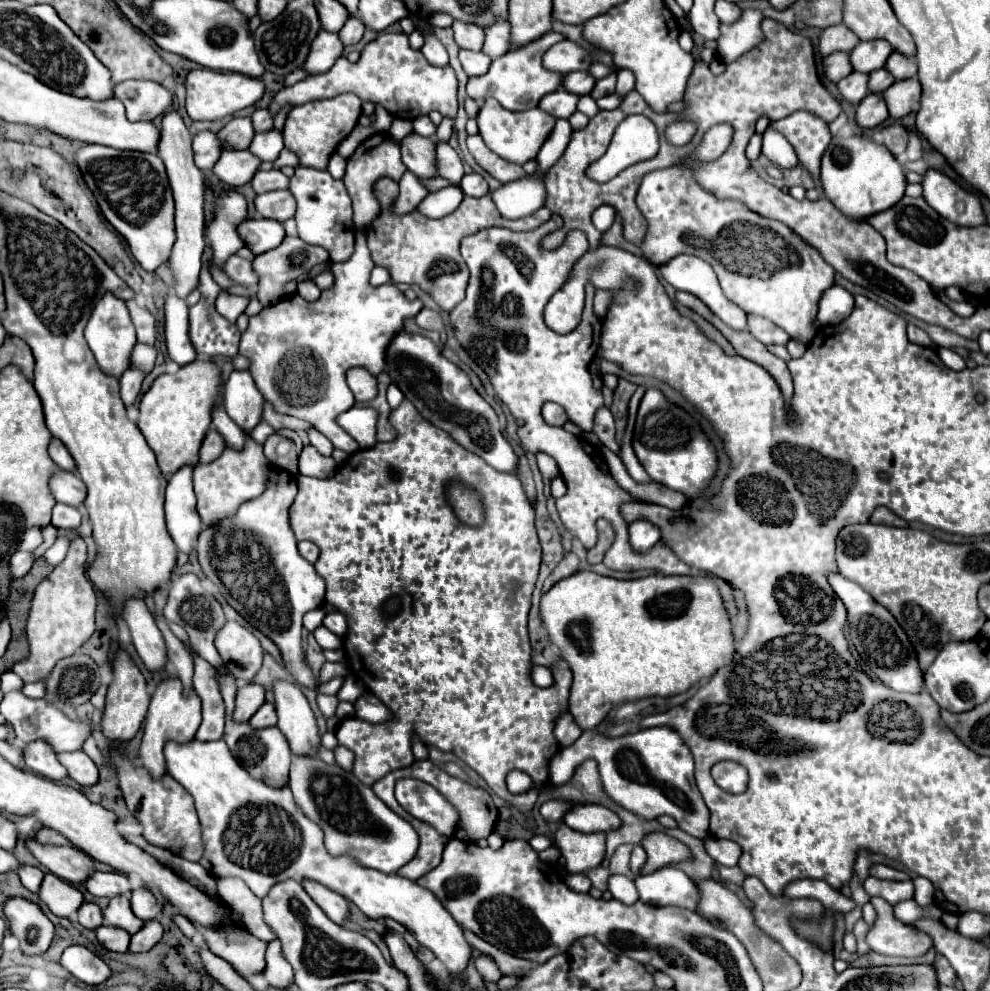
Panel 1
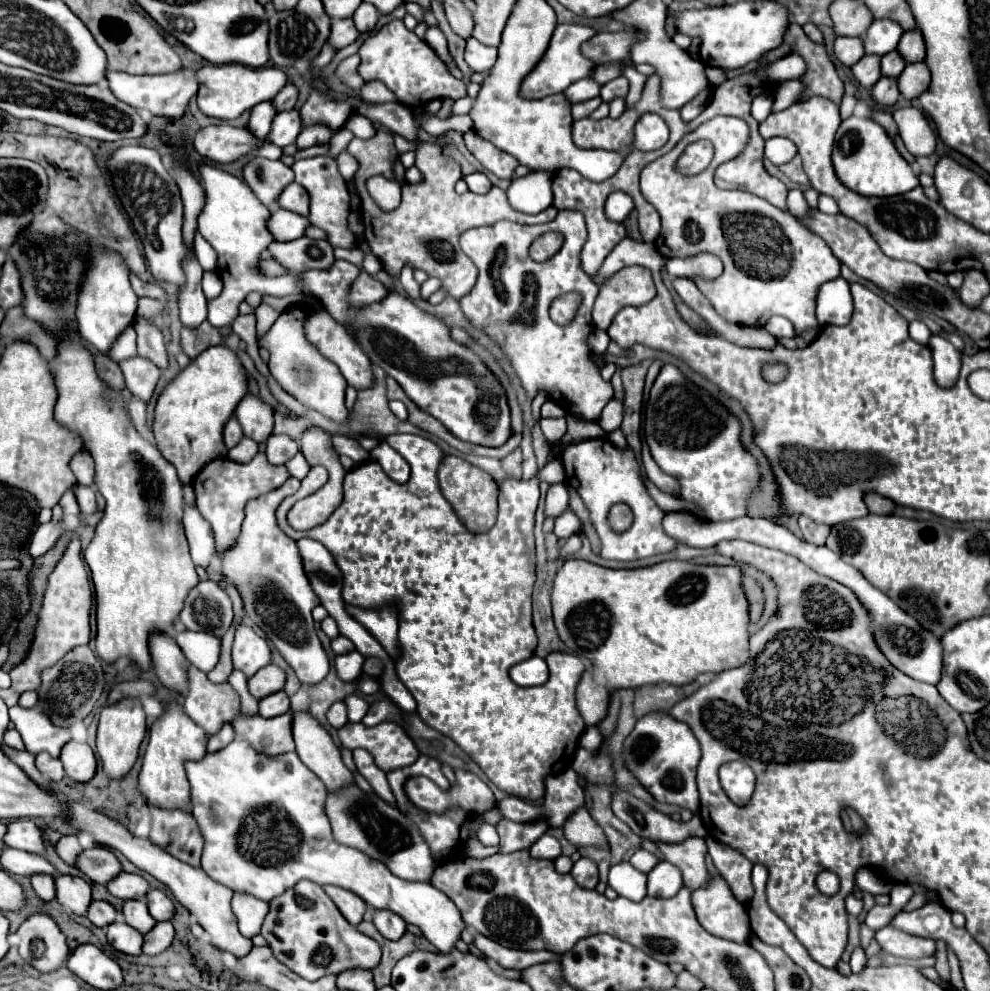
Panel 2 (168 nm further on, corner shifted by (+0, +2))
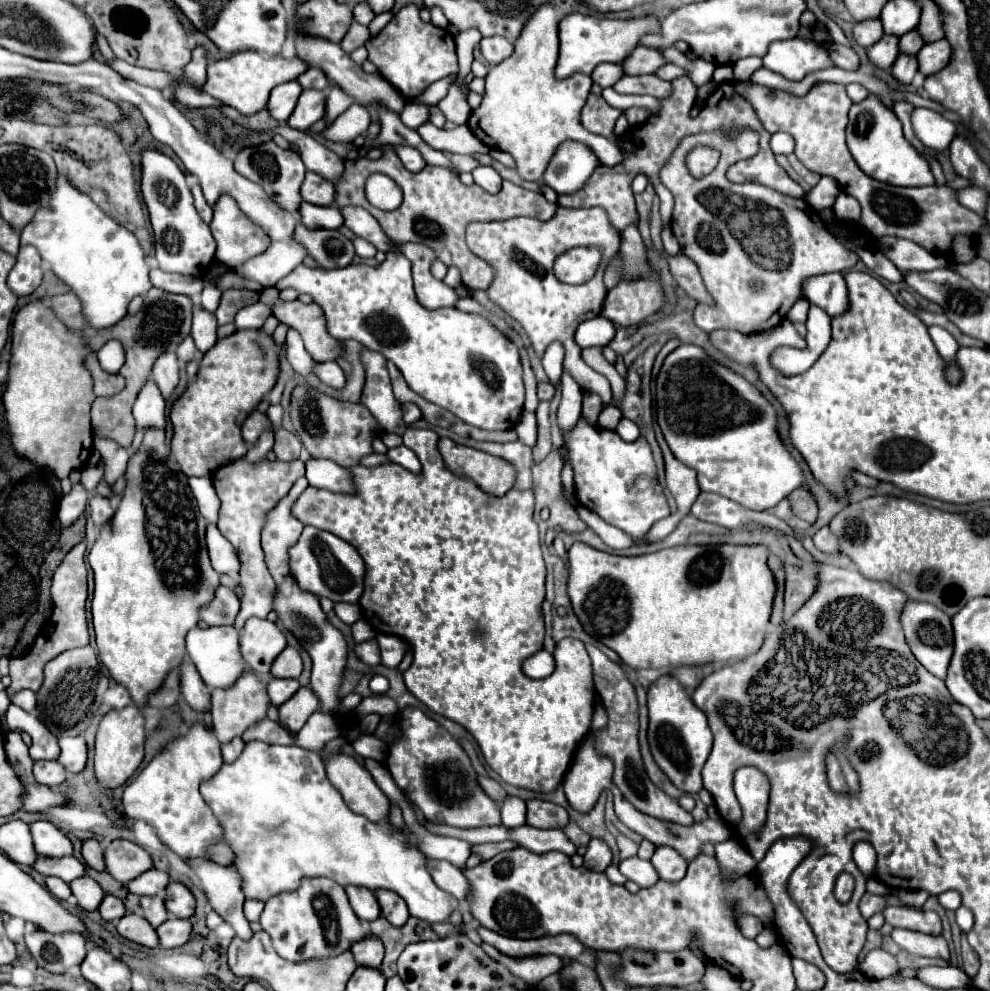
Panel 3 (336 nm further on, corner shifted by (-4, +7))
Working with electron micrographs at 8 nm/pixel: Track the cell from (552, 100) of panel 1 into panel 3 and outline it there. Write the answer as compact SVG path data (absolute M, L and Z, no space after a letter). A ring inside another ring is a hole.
M604 63L598 65L592 73L592 79L600 85L600 87L612 87L618 79L622 79L626 73L622 69L622 63Z

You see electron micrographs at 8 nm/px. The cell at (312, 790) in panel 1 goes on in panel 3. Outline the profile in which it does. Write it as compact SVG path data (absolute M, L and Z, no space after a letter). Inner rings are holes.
M428 859L428 871L434 879L434 883L444 889L446 893L454 895L460 901L462 909L468 909L468 895L470 895L470 883L464 875L464 869L454 867L448 861L436 861Z

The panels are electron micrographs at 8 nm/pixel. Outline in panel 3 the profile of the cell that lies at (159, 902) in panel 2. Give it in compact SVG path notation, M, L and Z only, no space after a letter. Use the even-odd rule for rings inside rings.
M170 883L166 889L166 909L178 919L190 919L194 915L196 899L182 883Z

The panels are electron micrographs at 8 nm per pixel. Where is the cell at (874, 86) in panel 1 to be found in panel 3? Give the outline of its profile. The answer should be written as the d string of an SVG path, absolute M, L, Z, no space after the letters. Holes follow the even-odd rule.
M912 29L912 33L906 33L900 37L900 53L916 55L922 47L924 47L924 41L922 41L918 29Z

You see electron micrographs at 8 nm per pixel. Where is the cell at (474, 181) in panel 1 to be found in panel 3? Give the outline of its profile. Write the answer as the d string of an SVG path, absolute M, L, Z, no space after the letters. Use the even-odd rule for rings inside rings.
M478 165L474 171L474 181L476 185L480 185L484 191L488 193L498 193L500 187L502 187L502 177L492 169L492 167L484 167L484 165Z

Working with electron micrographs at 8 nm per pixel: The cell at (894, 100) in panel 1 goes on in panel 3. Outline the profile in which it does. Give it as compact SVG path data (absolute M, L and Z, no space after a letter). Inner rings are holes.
M946 39L926 43L918 53L920 73L932 75L938 69L944 69L944 65L948 65L948 61L950 61L950 53L952 53L952 49L950 49L950 43Z

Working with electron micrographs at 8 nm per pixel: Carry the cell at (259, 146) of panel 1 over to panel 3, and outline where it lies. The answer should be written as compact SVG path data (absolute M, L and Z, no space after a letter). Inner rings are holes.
M306 89L306 91L300 95L294 113L290 115L288 125L290 125L292 129L306 131L306 129L310 129L316 121L320 121L320 119L324 117L324 111L326 111L326 95L324 95L324 91Z

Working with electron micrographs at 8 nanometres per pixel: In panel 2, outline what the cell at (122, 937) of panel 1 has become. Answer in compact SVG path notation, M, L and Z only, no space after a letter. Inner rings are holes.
M114 922L114 924L106 926L106 936L108 936L108 942L124 954L140 954L142 952L140 948L142 948L144 936L124 922Z

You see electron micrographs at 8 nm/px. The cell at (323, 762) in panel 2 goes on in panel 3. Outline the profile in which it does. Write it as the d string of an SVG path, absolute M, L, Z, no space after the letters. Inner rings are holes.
M330 755L324 767L332 785L340 791L350 811L368 817L370 821L388 821L390 799L374 783L372 775L348 755Z

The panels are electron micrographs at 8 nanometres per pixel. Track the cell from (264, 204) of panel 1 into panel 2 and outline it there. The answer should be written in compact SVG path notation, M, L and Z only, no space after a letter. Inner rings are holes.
M292 182L278 196L278 208L284 208L284 210L308 216L308 194L306 194L306 190L300 184Z

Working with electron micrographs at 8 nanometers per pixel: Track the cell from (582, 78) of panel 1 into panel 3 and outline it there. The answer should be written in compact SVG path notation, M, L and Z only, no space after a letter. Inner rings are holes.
M636 47L632 55L622 63L626 75L654 75L668 61L664 59L664 51L656 47Z

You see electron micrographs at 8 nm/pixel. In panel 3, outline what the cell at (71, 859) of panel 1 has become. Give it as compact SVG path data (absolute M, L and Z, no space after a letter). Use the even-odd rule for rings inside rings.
M116 839L106 849L106 869L120 883L130 883L144 871L152 869L152 857L148 851L132 841Z

